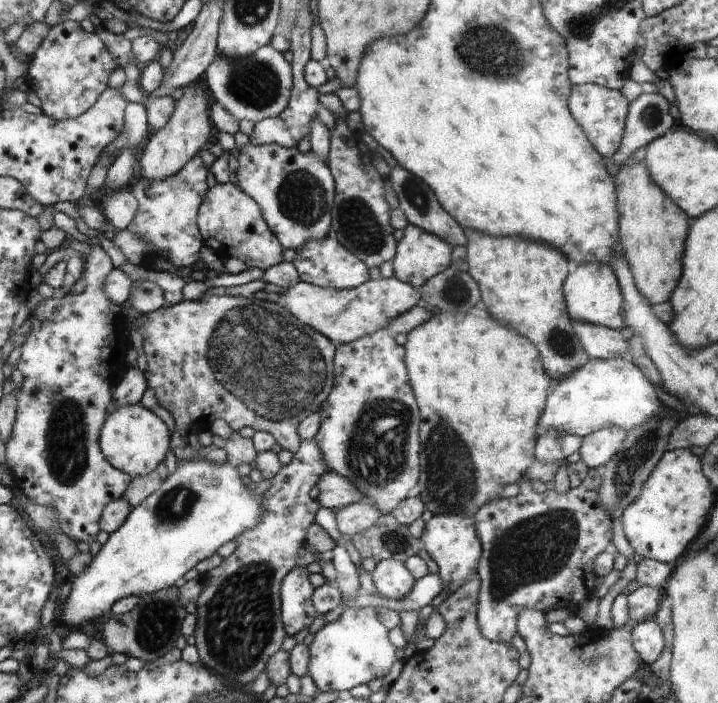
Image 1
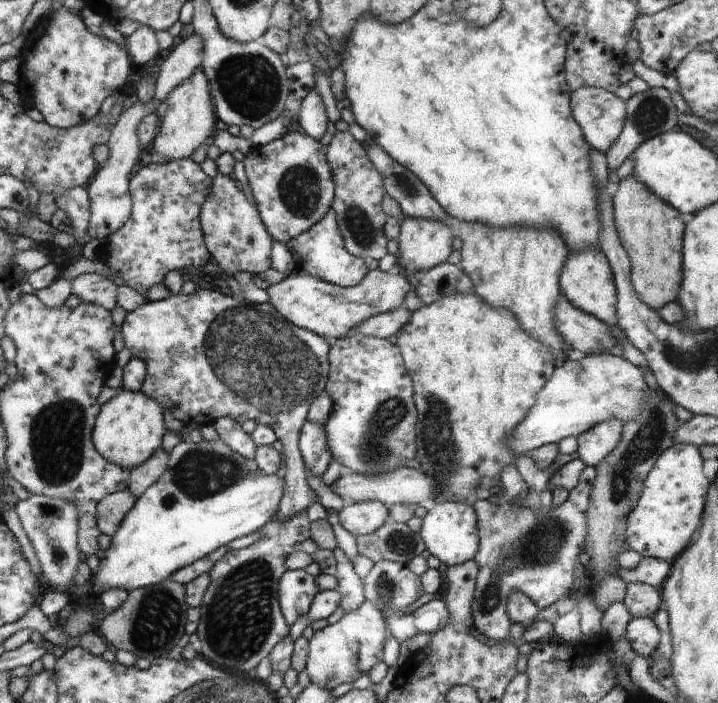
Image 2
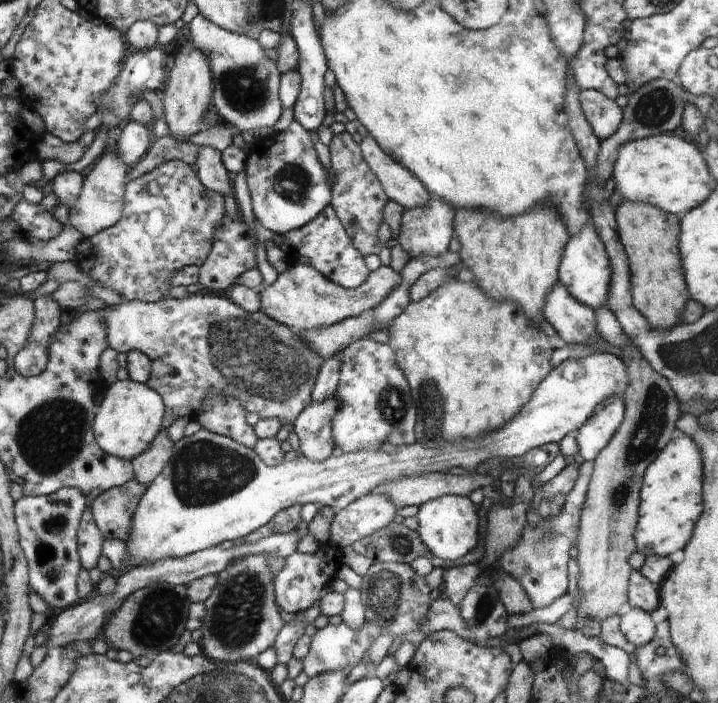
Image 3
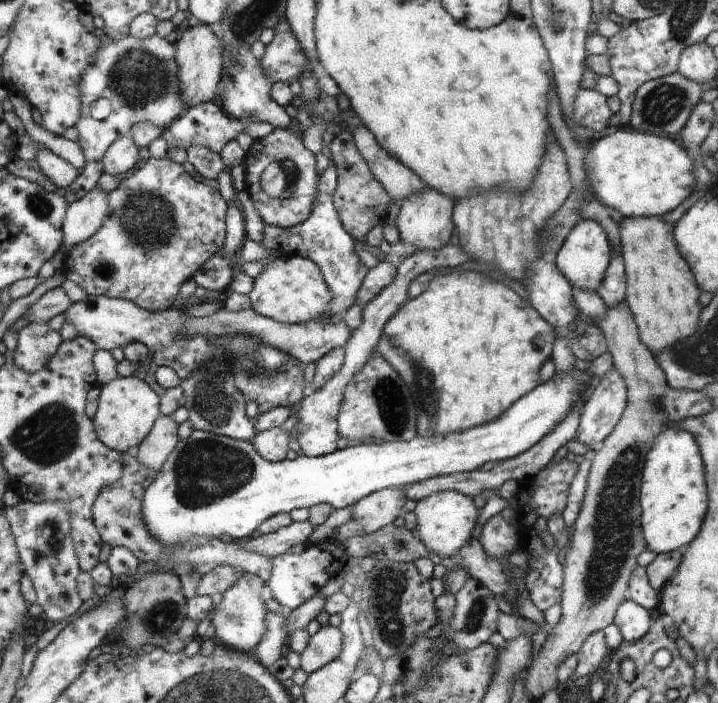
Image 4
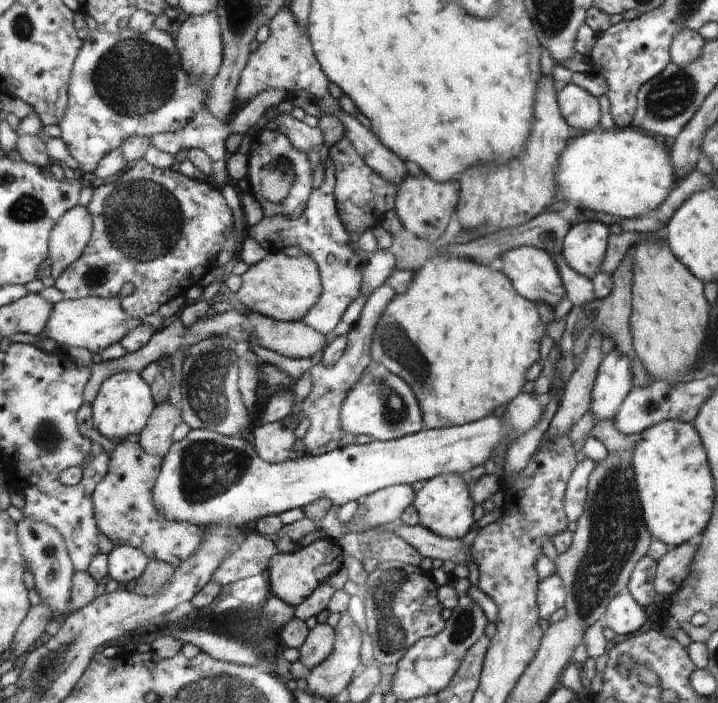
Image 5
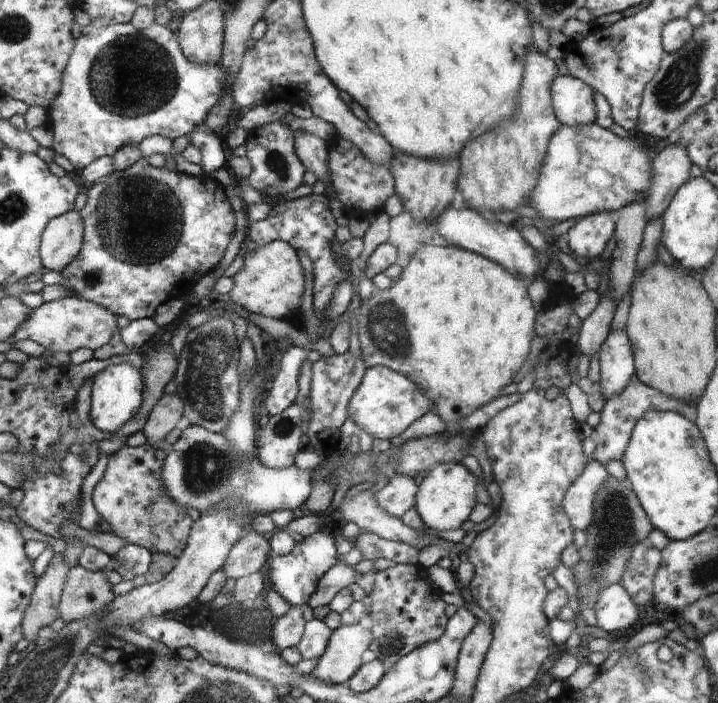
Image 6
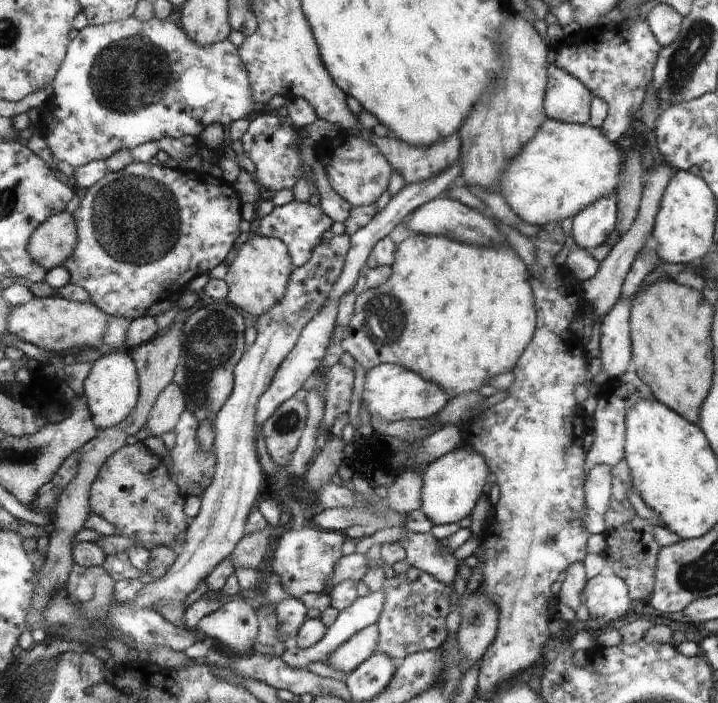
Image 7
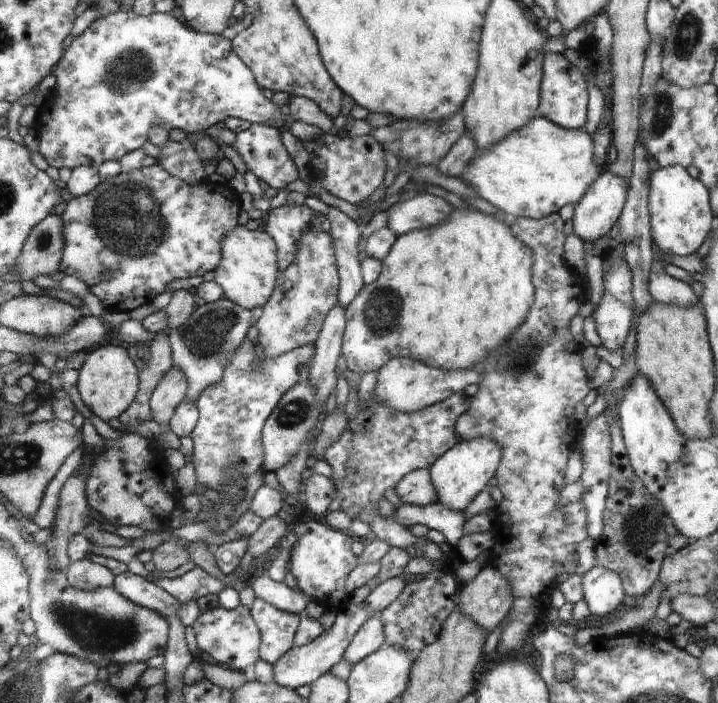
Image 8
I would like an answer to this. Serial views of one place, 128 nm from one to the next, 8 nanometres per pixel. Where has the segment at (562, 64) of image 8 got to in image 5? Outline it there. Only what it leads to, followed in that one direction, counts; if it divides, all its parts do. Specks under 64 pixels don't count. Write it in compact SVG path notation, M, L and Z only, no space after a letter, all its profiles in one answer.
M570 82L558 95L560 112L579 134L596 129L600 120L598 98L588 94L582 87Z

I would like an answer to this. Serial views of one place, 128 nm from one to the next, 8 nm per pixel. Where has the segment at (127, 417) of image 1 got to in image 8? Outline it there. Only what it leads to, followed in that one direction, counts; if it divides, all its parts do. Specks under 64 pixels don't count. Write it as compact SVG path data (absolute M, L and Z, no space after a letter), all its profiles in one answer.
M112 342L89 353L80 370L78 388L85 404L100 419L107 422L123 415L139 391L139 373L124 345Z

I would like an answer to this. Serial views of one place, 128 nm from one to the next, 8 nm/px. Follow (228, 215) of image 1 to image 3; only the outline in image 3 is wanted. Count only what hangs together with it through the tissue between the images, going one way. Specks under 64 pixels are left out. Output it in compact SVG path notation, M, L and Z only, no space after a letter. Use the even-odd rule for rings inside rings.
M201 146L194 167L206 188L217 192L224 198L234 195L233 188L228 181L228 174L222 164L220 151L211 146ZM239 211L236 218L230 218L224 214L222 222L216 226L215 236L212 240L212 248L207 259L199 266L198 285L205 290L224 290L228 286L236 284L241 274L246 270L257 268L256 258L258 238L256 234L250 236L245 218Z

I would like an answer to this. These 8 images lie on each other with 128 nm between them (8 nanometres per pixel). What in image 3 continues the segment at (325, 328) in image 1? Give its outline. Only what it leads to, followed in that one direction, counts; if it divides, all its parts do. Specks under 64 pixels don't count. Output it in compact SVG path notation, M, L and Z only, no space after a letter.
M290 263L290 266L278 274L270 286L260 294L260 311L268 318L292 328L296 334L308 332L314 328L332 326L350 317L358 317L379 307L399 286L402 276L390 265L380 266L372 271L360 286L354 289L342 288L335 281L328 280L317 268L307 264Z

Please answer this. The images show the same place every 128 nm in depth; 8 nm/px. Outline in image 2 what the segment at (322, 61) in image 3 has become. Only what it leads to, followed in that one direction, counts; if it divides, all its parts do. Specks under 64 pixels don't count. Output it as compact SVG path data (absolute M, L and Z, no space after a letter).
M312 89L308 92L308 96L298 103L300 104L300 108L298 108L299 124L310 138L320 141L328 130L328 119L322 97L315 89Z

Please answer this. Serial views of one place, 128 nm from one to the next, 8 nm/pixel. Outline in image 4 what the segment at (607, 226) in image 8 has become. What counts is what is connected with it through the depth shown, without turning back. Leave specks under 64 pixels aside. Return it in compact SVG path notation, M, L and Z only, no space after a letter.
M587 218L577 224L564 240L564 244L553 257L554 264L567 276L568 282L573 289L598 292L607 275L607 268L610 262L610 246L606 240L604 230L594 219Z

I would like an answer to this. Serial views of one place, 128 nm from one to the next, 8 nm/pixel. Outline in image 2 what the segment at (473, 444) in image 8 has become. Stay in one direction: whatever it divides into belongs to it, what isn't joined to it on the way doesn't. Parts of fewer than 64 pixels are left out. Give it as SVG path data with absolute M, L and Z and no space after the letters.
M454 500L433 501L428 505L426 516L421 518L420 536L425 548L432 556L436 556L442 564L442 569L450 568L471 561L478 550L478 522L479 519L467 502L454 502Z

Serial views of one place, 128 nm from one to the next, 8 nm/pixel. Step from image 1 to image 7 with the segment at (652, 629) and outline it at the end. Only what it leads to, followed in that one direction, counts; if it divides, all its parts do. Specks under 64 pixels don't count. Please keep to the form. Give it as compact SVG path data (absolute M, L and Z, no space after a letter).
M615 574L597 575L588 580L584 589L586 608L592 622L599 628L610 626L630 612L631 597L627 581Z

